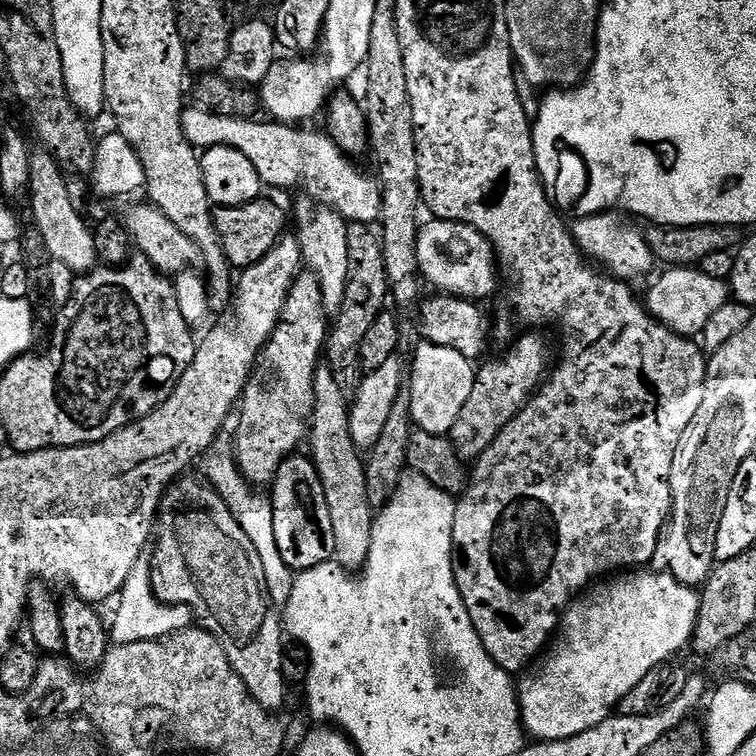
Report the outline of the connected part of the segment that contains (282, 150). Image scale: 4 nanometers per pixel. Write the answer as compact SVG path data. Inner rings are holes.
M199 106L185 107L180 113L182 134L197 150L213 148L215 145L225 145L244 154L254 168L258 170L263 185L272 188L290 188L296 184L308 184L307 195L323 207L335 209L345 221L353 224L375 225L380 219L380 185L371 175L367 176L360 168L355 168L353 161L323 131L298 130L293 125L281 124L279 121L238 118L236 116L220 116Z

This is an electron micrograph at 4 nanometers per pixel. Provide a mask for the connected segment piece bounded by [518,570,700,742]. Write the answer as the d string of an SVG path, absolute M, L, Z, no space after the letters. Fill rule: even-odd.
M628 570L589 587L565 610L547 651L519 677L520 722L525 733L536 742L562 740L598 726L620 708L619 704L652 671L655 673L669 663L667 660L675 652L691 645L699 613L700 592L695 587L679 584L668 572Z

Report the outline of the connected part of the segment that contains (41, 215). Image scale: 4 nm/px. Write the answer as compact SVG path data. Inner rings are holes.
M47 150L33 151L29 158L29 182L27 195L32 195L32 220L34 228L40 232L40 237L52 259L66 262L70 270L77 274L91 272L97 267L98 259L95 252L93 229L84 221L85 217L74 210L66 191L65 169Z

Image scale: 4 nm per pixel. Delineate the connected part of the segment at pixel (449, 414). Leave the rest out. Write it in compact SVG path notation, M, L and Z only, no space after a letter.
M420 342L412 356L410 387L407 389L413 425L426 430L426 434L448 436L466 398L470 398L470 390L474 390L475 381L476 368L473 361L463 357L458 350Z

